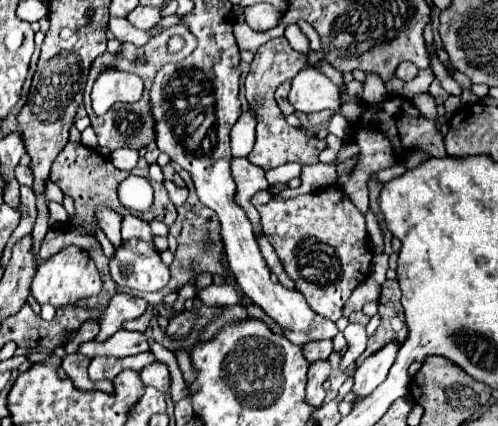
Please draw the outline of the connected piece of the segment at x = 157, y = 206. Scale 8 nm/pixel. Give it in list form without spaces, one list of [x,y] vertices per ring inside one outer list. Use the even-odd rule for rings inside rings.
[[[151,181],[151,187],[155,191],[155,201],[151,205],[149,211],[145,211],[143,215],[139,215],[143,221],[153,221],[153,219],[159,219],[163,221],[165,225],[173,225],[175,217],[177,217],[177,209],[175,205],[171,203],[169,195],[167,195],[167,189],[163,187],[163,183],[155,183]]]

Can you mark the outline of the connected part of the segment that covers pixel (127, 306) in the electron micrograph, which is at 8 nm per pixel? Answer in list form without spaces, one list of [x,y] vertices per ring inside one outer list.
[[[117,293],[111,299],[109,307],[103,309],[105,319],[101,319],[101,329],[99,329],[97,337],[95,337],[95,341],[103,343],[115,331],[119,331],[125,321],[131,321],[131,319],[137,319],[139,315],[143,315],[145,309],[147,309],[147,301],[145,299],[133,297],[133,295],[127,295],[127,293]]]

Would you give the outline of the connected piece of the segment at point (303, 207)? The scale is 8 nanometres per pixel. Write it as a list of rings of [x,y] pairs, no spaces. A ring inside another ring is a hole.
[[[337,183],[293,199],[273,197],[269,203],[259,205],[257,211],[263,231],[285,273],[293,279],[295,289],[305,295],[307,305],[317,315],[337,321],[353,289],[369,275],[373,251],[369,247],[365,215]]]

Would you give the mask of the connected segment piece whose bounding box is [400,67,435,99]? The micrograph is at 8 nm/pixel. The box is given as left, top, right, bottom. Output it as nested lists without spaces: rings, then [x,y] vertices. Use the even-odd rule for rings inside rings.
[[[431,68],[419,70],[415,79],[405,83],[400,96],[412,99],[415,95],[427,92],[431,83],[435,79],[435,75]]]

